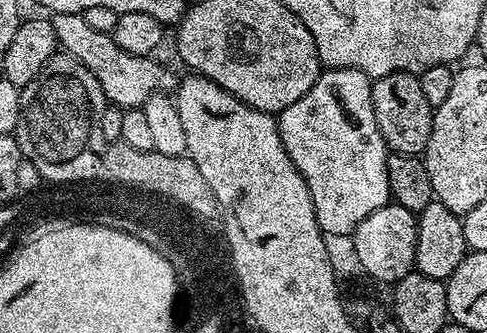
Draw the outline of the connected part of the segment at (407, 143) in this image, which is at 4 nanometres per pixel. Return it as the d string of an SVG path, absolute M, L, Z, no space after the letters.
M394 70L391 74L373 79L370 91L376 128L380 128L380 136L386 141L387 151L425 155L426 145L432 136L435 107L430 106L424 97L418 74L408 70Z

